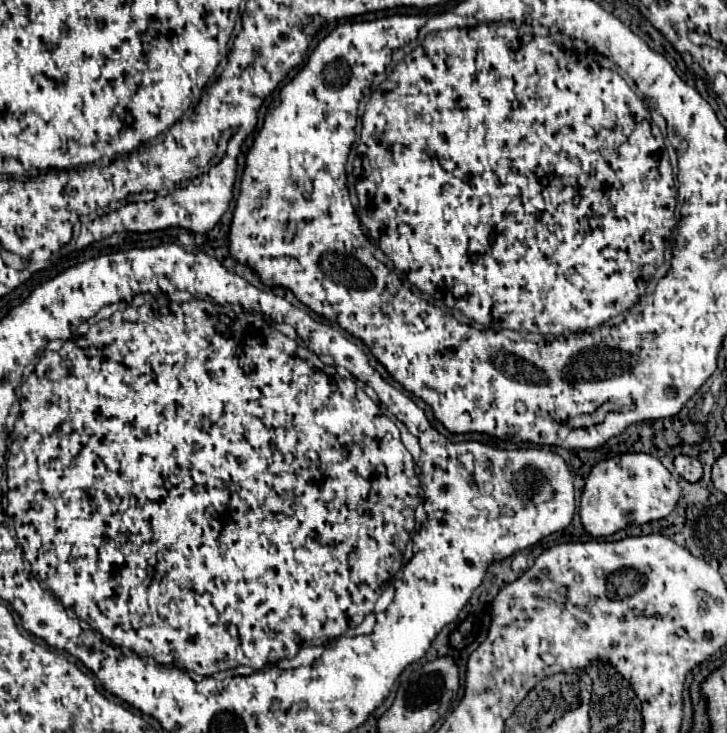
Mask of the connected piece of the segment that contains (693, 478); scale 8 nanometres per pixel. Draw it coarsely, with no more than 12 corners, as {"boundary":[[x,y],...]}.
{"boundary":[[680,454],[674,468],[688,482],[702,478],[702,464]]}

